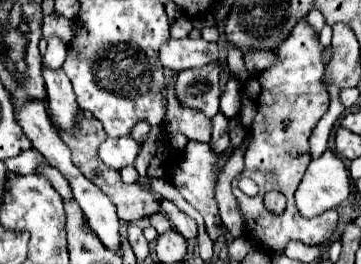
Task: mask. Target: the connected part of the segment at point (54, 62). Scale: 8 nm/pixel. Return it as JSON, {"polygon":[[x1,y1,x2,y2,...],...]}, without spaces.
{"polygon":[[51,36,51,38,47,40,47,52,45,52,45,56,43,56,43,62,45,62,49,68,57,70,57,68,61,68,61,64,65,62,65,56,67,56,67,44,65,44,61,38]]}

